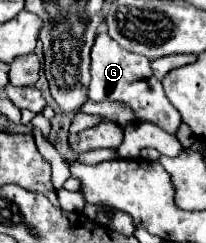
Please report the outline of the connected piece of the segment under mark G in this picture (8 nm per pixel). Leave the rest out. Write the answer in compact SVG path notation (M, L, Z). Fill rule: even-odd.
M99 32L95 38L95 44L91 48L89 100L93 100L93 102L101 102L101 100L125 102L135 110L137 120L151 120L171 134L175 134L175 130L181 124L179 112L167 100L161 82L151 72L151 62L145 60L145 56L125 52L107 32Z

